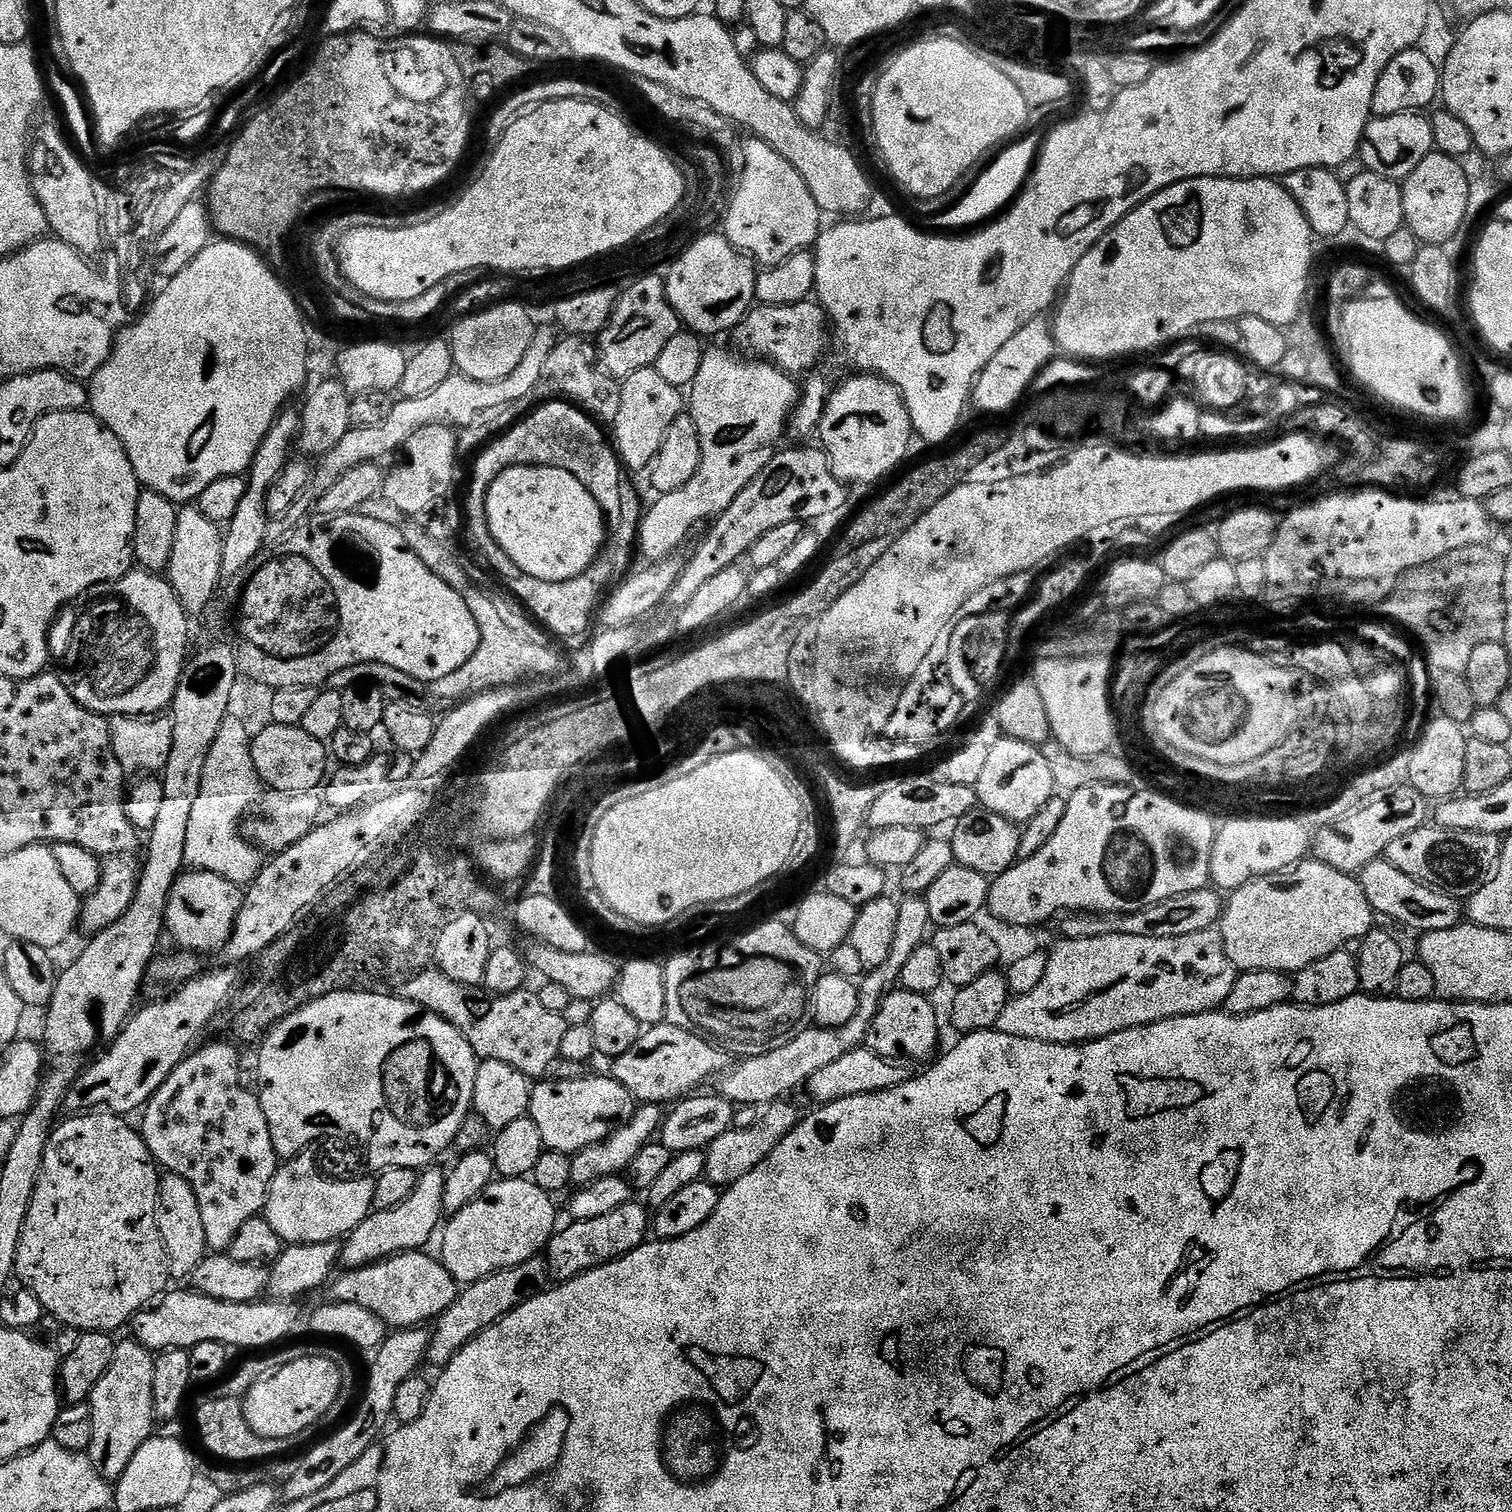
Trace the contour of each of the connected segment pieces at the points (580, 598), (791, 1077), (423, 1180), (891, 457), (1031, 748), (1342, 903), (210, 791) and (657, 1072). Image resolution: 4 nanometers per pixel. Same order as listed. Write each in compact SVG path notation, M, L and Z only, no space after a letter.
M604 554L598 556L596 562L588 567L578 578L568 579L566 582L542 582L541 579L521 575L516 581L509 581L508 588L535 621L538 621L542 626L544 624L559 638L565 640L568 637L584 636L587 633L586 630L591 618L592 620L594 618L596 598L618 576L616 568L610 566L609 557L607 560L606 556Z
M908 894L898 903L898 926L894 929L894 947L886 957L882 966L871 969L859 981L860 997L858 998L858 1014L846 1022L846 1026L837 1028L805 1027L804 1031L797 1032L795 1036L783 1041L779 1046L769 1047L763 1052L749 1055L736 1069L725 1071L719 1077L719 1095L725 1096L733 1106L767 1106L776 1101L791 1097L795 1088L803 1089L808 1080L818 1074L830 1062L850 1054L850 1050L861 1047L868 1039L870 1022L874 1022L874 1014L878 1014L880 1003L885 996L897 987L902 966L929 939L930 929L933 927L930 918L930 906L926 906L924 896Z
M432 1166L419 1173L414 1194L410 1194L402 1206L396 1206L394 1210L373 1211L352 1231L340 1249L340 1264L345 1269L368 1268L399 1252L418 1252L429 1247L427 1244L435 1232L437 1235L446 1216L442 1206L445 1173L438 1169L439 1167Z
M852 374L849 380L831 389L824 402L824 413L818 429L819 443L826 453L826 460L837 480L845 485L876 484L883 476L888 476L908 456L908 447L914 441L910 414L904 405L900 392L889 380L871 374Z
M1003 738L990 747L986 767L975 786L979 807L986 812L1002 814L1017 826L1027 824L1057 791L1050 766L1046 763L1043 751L1037 745Z
M1314 858L1301 861L1293 869L1270 876L1256 877L1229 895L1218 925L1223 948L1237 971L1286 972L1295 974L1312 965L1319 958L1328 957L1348 946L1348 942L1362 940L1375 927L1376 913L1362 890L1359 879L1351 873L1334 870Z
M229 715L222 722L221 728L218 729L218 738L214 738L214 746L210 746L210 758L206 758L206 770L202 770L202 790L198 790L194 810L190 813L190 830L186 834L184 855L185 865L189 869L216 873L241 886L251 885L266 863L265 853L251 844L242 831L245 816L253 811L254 805L262 796L262 781L252 757L253 739L253 733L242 724L241 719Z
M671 1022L645 1027L638 1042L634 1042L626 1054L611 1061L612 1079L622 1082L640 1104L668 1106L693 1095L694 1090L699 1089L696 1087L711 1076L719 1077L729 1067L727 1054L719 1052L711 1039L685 1028Z

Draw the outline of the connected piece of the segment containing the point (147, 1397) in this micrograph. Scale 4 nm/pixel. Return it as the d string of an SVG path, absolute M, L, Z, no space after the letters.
M128 1338L124 1341L121 1339L116 1345L116 1357L110 1366L110 1370L106 1370L102 1382L98 1382L98 1386L94 1386L90 1401L92 1421L94 1422L94 1438L92 1439L90 1455L92 1465L96 1467L98 1474L102 1474L102 1478L106 1481L115 1482L119 1480L120 1475L130 1466L130 1460L134 1458L134 1454L138 1454L142 1445L152 1439L154 1435L152 1427L157 1427L158 1424L154 1410L155 1365L153 1353L143 1348L135 1338Z

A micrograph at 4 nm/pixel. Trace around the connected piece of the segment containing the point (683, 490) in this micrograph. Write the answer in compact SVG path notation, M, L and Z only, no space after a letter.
M709 347L702 358L702 366L698 370L698 378L690 386L686 396L687 411L694 418L694 426L698 426L698 438L702 442L702 462L698 474L673 492L666 492L655 497L652 505L647 505L640 521L638 552L645 556L645 561L664 560L667 556L679 553L680 547L688 540L688 535L699 524L707 525L723 514L727 507L750 486L754 478L768 464L770 452L775 449L784 428L789 427L790 417L796 411L801 389L795 384L789 373L776 368L766 360L745 358L737 354L731 347Z

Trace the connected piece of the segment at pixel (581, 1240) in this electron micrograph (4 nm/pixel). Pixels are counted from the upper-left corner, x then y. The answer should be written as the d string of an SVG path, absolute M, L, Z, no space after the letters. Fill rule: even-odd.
M633 1202L620 1206L603 1218L577 1220L569 1223L569 1228L561 1227L548 1241L546 1249L549 1277L556 1282L573 1280L575 1276L581 1276L582 1273L608 1264L611 1260L620 1260L633 1252L650 1236L650 1212L645 1208L639 1202Z

